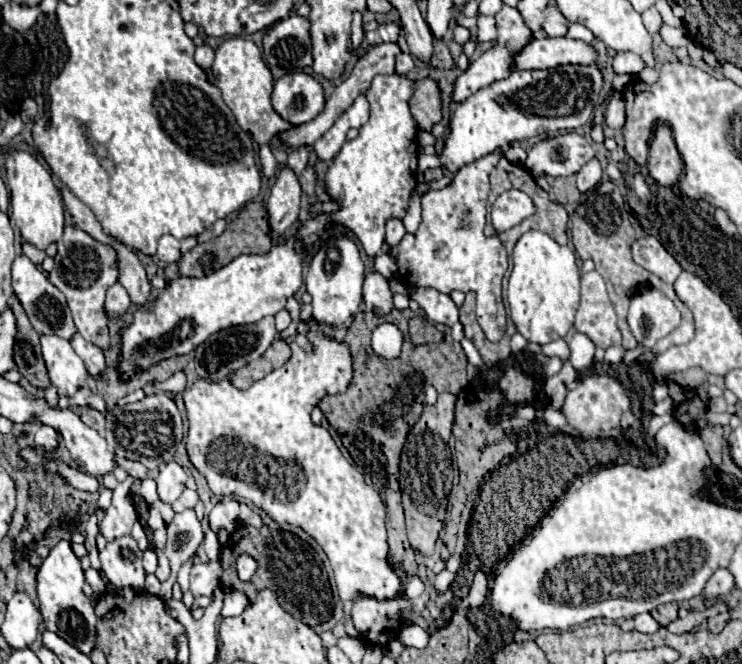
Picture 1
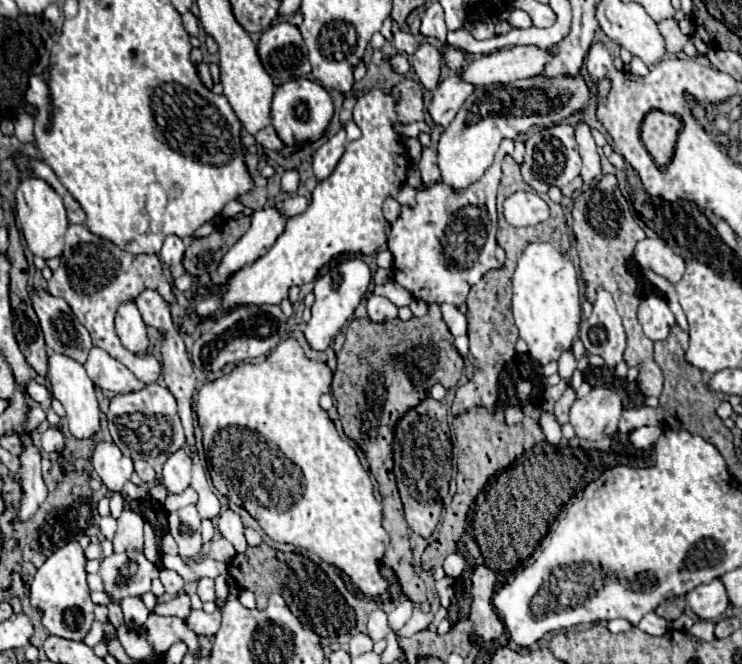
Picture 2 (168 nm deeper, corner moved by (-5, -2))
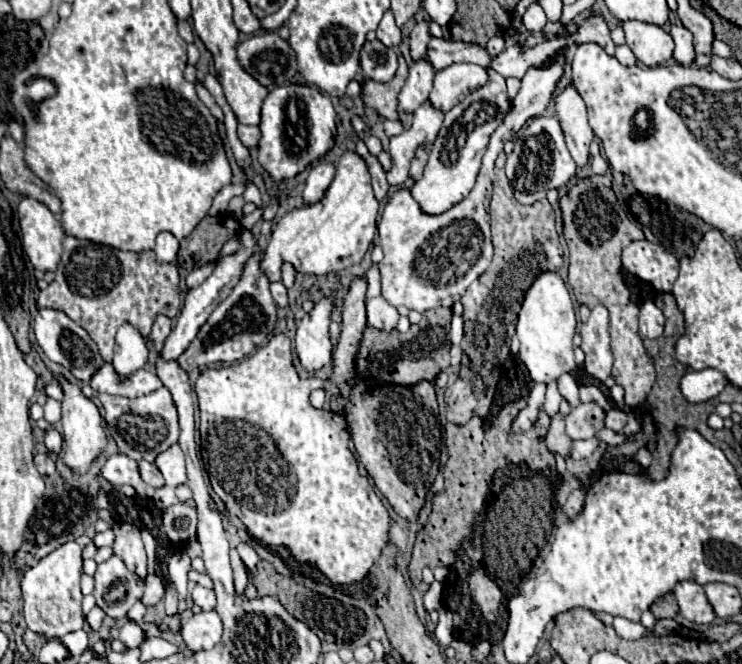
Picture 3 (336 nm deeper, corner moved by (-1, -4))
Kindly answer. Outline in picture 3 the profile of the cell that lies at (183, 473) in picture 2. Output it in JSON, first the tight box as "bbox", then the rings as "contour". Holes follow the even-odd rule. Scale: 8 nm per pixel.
{"bbox":[156,444,186,488],"contour":[[[174,444],[166,452],[162,452],[162,456],[158,456],[158,460],[156,460],[156,466],[162,472],[162,476],[164,476],[164,480],[166,480],[168,486],[176,488],[180,484],[186,484],[184,452],[180,450],[178,444]]]}

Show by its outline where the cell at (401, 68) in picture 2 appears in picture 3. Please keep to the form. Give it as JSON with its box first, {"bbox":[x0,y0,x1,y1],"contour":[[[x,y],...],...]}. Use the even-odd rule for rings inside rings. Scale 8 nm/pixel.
{"bbox":[360,40,398,82],"contour":[[[380,40],[366,42],[360,52],[360,66],[366,78],[376,82],[388,82],[398,70],[398,56]]]}

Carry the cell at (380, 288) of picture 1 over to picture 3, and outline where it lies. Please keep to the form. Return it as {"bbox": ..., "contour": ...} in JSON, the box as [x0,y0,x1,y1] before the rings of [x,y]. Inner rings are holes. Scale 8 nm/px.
{"bbox":[366,296,398,330],"contour":[[[382,296],[368,298],[366,300],[366,312],[368,312],[368,324],[380,330],[392,330],[398,322],[398,310],[384,300]]]}

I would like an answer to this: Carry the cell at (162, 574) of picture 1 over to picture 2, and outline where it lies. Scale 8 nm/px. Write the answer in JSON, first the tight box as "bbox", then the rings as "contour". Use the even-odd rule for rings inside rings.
{"bbox":[160,570,184,596],"contour":[[[160,570],[160,580],[162,580],[168,596],[176,596],[184,586],[182,576],[178,576],[174,570]]]}

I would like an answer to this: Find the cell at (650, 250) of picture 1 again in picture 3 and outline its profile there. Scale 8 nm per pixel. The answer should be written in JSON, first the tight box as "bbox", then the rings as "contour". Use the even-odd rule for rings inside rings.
{"bbox":[622,240,678,292],"contour":[[[648,240],[630,242],[622,250],[622,264],[630,274],[650,282],[658,292],[672,292],[678,278],[678,258],[664,246]]]}

